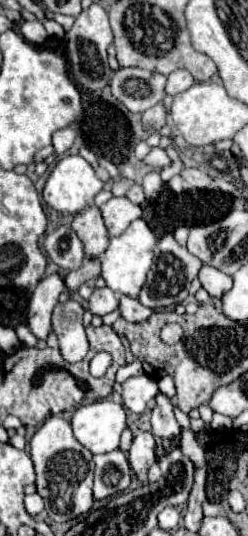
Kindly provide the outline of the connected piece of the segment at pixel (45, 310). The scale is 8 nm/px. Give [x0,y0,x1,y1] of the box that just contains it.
[28,272,66,340]

